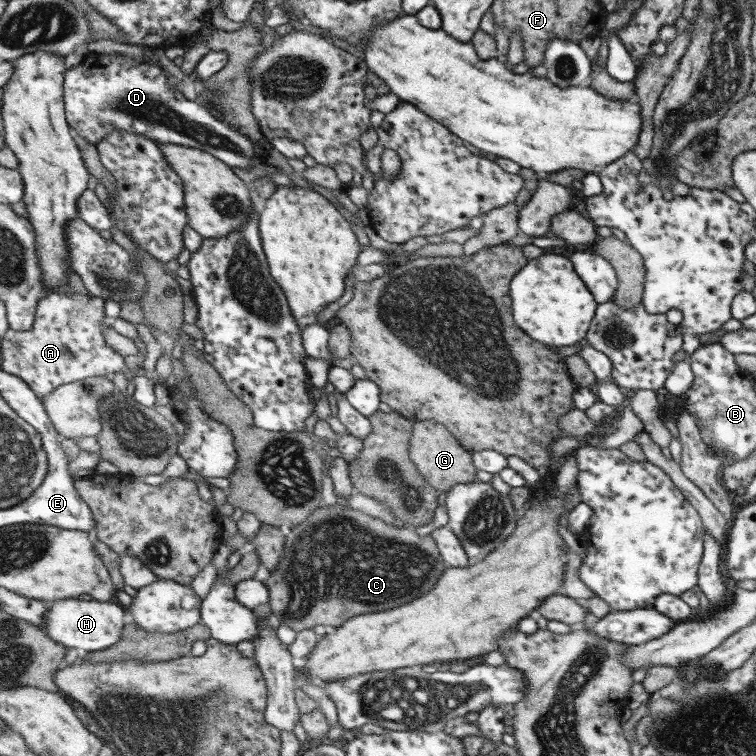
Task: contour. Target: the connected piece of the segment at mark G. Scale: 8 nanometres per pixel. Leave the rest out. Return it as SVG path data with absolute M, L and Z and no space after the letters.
M423 418L414 424L410 457L429 484L439 492L448 493L459 484L480 482L477 479L478 469L475 467L473 452L466 450L447 427L433 419Z

